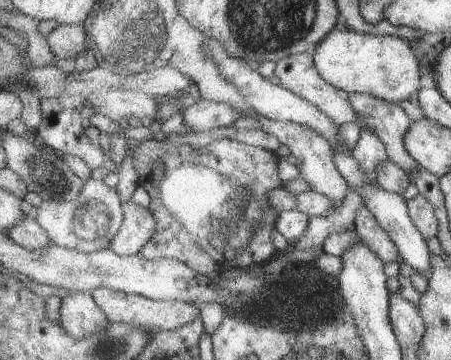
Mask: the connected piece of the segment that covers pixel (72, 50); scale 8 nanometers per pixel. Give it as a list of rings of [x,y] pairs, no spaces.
[[[60,24],[47,36],[47,41],[55,56],[67,60],[81,56],[92,44],[83,24]]]

